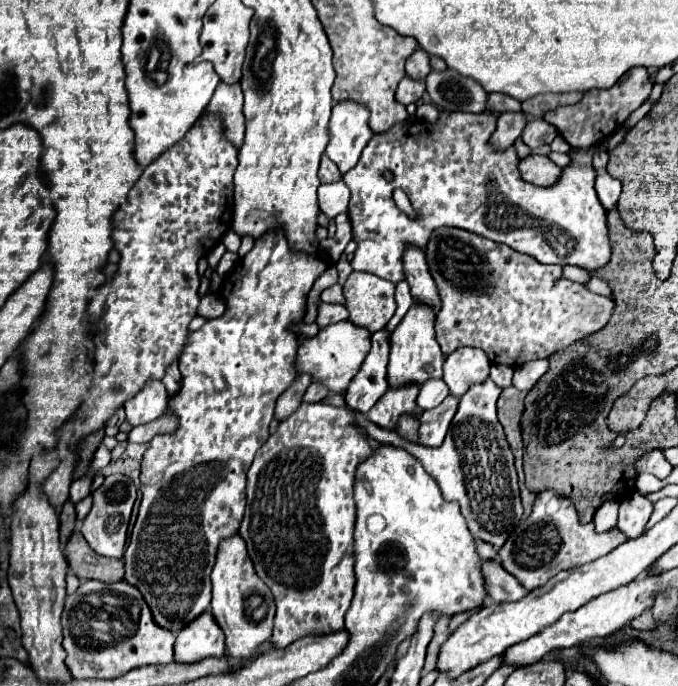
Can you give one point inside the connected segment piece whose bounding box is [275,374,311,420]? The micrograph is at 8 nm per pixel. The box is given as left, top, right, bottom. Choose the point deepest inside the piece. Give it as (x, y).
(288, 401)

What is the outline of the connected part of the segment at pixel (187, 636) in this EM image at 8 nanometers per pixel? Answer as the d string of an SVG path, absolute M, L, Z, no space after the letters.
M211 612L193 618L175 640L175 662L199 662L207 656L223 656L225 634Z

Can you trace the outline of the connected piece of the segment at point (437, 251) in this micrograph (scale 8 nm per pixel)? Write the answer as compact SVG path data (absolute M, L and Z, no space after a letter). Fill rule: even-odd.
M451 226L433 230L425 246L425 256L441 298L435 332L445 356L461 346L477 346L487 352L493 364L517 368L529 360L549 358L551 354L571 346L571 342L593 334L593 330L601 330L613 312L611 298L593 294L583 284L561 278L561 266L541 264L529 254L515 252L507 244L493 242L467 230Z

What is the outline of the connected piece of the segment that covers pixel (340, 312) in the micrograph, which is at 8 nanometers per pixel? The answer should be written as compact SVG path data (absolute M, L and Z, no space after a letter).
M319 302L317 306L317 324L319 326L327 326L339 320L347 320L347 310L343 310L341 304L325 304Z

